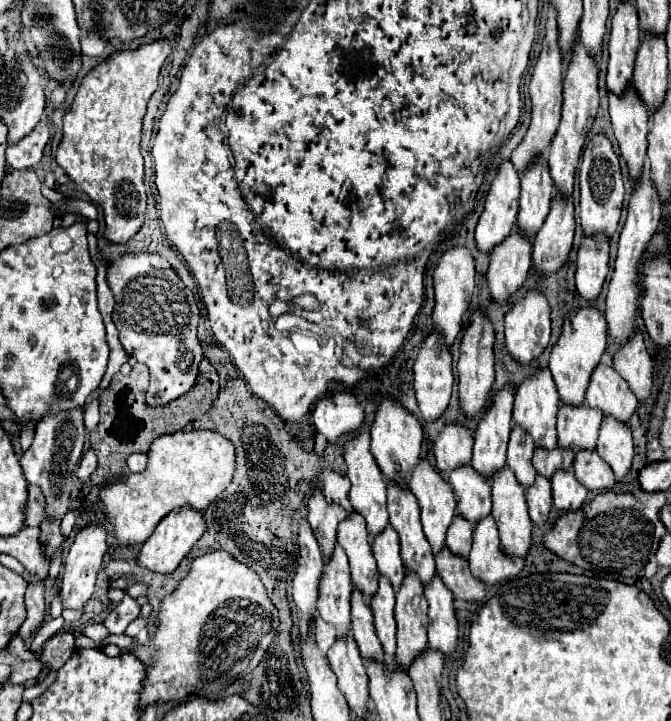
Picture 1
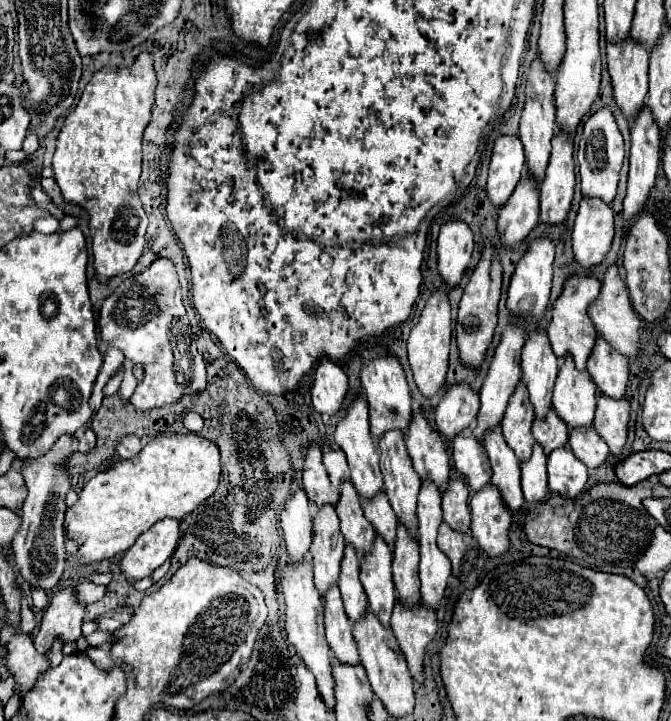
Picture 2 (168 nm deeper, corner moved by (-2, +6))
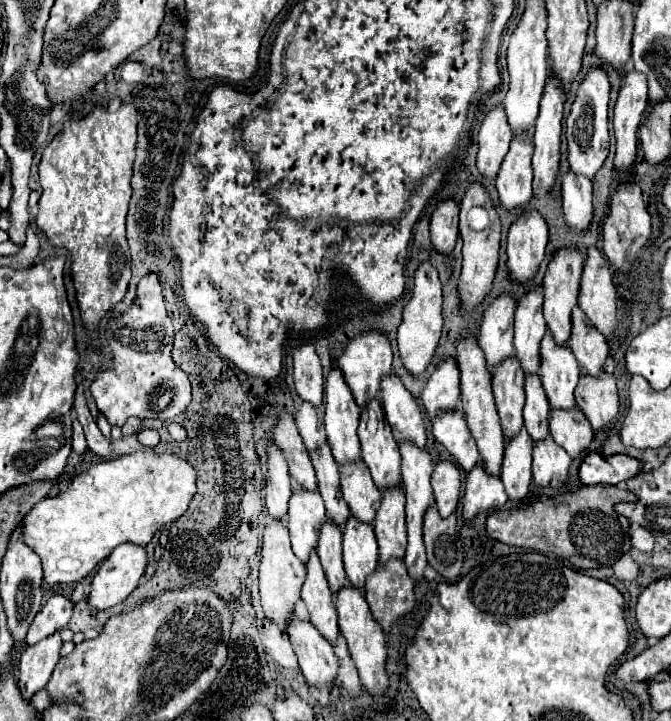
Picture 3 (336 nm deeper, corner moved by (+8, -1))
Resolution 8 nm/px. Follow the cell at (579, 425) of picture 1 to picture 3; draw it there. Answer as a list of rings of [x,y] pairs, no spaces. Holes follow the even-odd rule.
[[[547,332],[541,342],[539,378],[553,410],[569,410],[577,406],[575,388],[579,384],[579,376],[581,372],[577,360],[573,360],[573,352],[569,352],[569,348],[557,348],[557,344],[553,344],[553,336]]]

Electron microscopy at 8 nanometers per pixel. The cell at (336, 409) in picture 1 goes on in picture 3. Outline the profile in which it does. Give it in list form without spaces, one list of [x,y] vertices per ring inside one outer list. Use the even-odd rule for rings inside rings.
[[[305,344],[293,350],[293,366],[295,366],[293,378],[297,394],[301,396],[301,400],[319,408],[323,404],[325,394],[325,376],[313,344]]]

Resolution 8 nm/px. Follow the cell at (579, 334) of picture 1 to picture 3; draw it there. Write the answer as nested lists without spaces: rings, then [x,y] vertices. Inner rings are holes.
[[[559,250],[555,252],[553,260],[547,266],[547,274],[543,278],[543,294],[545,294],[545,302],[543,302],[543,318],[547,322],[549,332],[553,334],[555,342],[559,346],[567,346],[569,336],[571,336],[571,312],[577,306],[577,298],[579,298],[579,284],[581,284],[581,274],[583,274],[583,254],[577,250]]]

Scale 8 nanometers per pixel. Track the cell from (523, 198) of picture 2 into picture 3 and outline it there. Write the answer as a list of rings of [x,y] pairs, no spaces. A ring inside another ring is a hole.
[[[513,136],[511,148],[495,180],[499,202],[505,210],[523,208],[533,196],[531,194],[531,180],[533,180],[531,156],[533,156],[533,142],[517,140],[517,136]]]

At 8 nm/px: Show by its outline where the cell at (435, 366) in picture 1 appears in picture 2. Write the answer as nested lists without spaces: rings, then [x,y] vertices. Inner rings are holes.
[[[437,289],[427,299],[419,321],[417,321],[417,325],[413,325],[409,339],[407,339],[409,365],[413,371],[415,383],[425,397],[435,395],[445,383],[447,363],[449,363],[449,343],[451,343],[451,307],[449,307],[449,299],[447,299],[447,291]]]

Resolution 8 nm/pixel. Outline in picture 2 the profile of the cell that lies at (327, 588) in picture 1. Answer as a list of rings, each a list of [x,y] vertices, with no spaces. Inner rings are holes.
[[[321,505],[313,515],[311,563],[315,567],[315,587],[323,595],[339,579],[345,539],[339,531],[339,517],[333,505]]]

